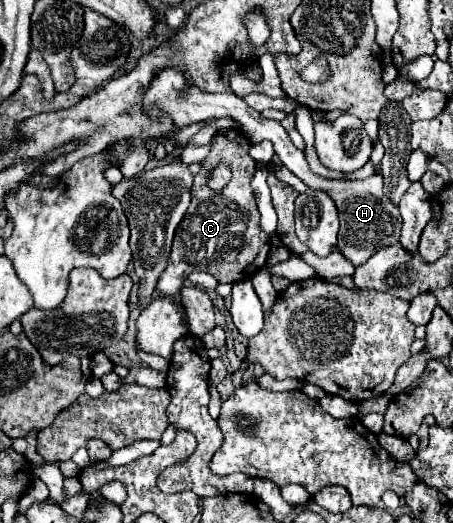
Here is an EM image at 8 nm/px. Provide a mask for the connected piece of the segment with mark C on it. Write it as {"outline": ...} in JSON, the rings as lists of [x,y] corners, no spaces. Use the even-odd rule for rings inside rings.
{"outline":[[[230,129],[228,133],[218,133],[218,135],[212,137],[208,159],[204,159],[200,163],[200,171],[194,175],[192,203],[190,203],[190,207],[186,211],[186,217],[178,225],[178,233],[174,235],[170,261],[168,261],[164,273],[158,279],[158,289],[160,289],[162,295],[172,297],[174,301],[180,301],[182,283],[186,281],[186,277],[192,271],[208,271],[212,277],[218,279],[218,283],[236,283],[240,279],[250,279],[252,277],[254,271],[246,271],[246,267],[250,267],[258,255],[260,255],[260,267],[266,263],[268,251],[270,251],[270,237],[266,233],[262,233],[262,229],[258,225],[258,209],[254,205],[254,193],[252,193],[252,187],[250,187],[250,181],[252,181],[252,177],[256,173],[256,161],[248,155],[248,149],[250,149],[250,141],[246,139],[246,135],[242,131]],[[218,161],[228,161],[228,165],[232,169],[232,181],[222,191],[214,193],[206,185],[206,171],[210,171]]]}

